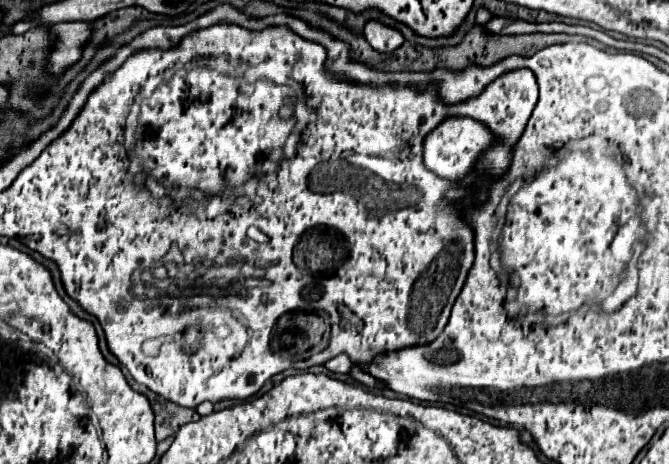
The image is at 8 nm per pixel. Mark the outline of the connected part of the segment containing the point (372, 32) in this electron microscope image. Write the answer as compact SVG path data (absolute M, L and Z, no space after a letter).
M368 22L364 28L364 38L376 52L394 52L402 46L404 38L394 28L388 28L380 22Z

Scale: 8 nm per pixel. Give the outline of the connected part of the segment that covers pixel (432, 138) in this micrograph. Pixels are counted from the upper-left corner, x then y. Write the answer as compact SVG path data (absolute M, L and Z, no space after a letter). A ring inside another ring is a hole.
M448 118L424 140L424 164L428 170L436 172L440 178L460 180L472 172L476 160L492 142L492 134L480 122L472 118Z

